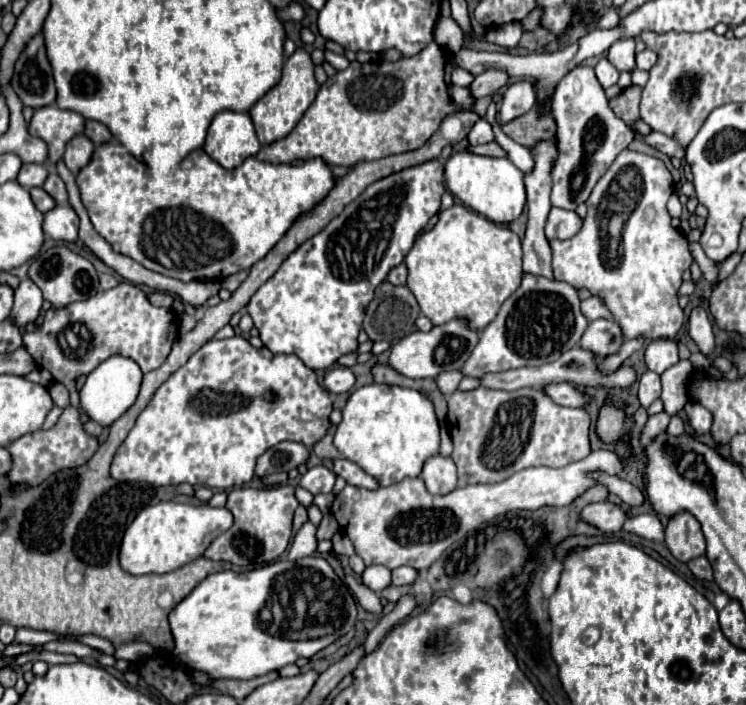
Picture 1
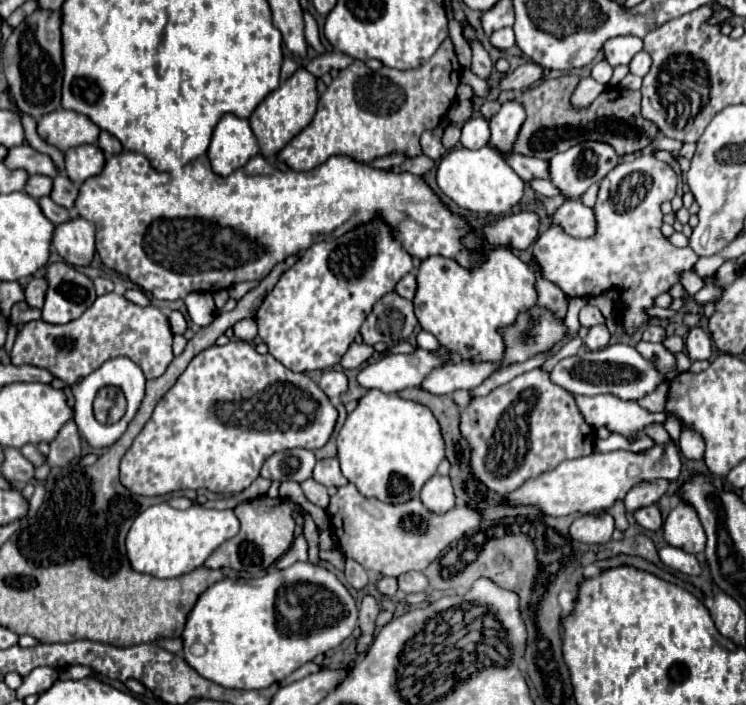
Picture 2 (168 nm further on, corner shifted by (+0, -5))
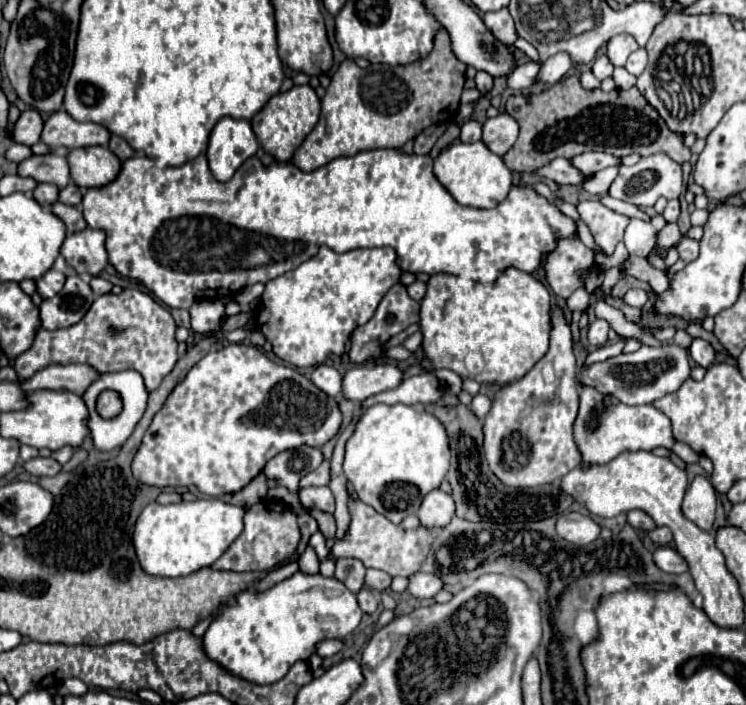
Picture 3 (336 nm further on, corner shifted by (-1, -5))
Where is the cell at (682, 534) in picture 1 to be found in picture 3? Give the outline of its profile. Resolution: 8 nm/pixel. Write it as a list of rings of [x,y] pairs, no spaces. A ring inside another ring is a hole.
[[[695,476],[683,500],[683,514],[699,528],[711,532],[713,520],[715,520],[715,508],[717,508],[717,494],[709,478]]]

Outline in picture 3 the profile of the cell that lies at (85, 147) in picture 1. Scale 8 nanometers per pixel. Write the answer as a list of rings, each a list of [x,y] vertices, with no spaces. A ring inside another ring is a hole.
[[[87,146],[67,154],[71,178],[81,188],[107,186],[121,172],[121,160],[107,146]]]

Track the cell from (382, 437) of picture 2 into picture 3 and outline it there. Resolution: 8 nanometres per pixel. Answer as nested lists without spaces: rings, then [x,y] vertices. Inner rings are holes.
[[[375,404],[367,408],[353,432],[353,436],[347,440],[347,452],[343,470],[347,480],[357,490],[357,496],[361,502],[373,506],[379,514],[385,514],[393,524],[403,522],[407,516],[417,514],[423,498],[441,486],[441,482],[447,476],[449,470],[449,438],[445,432],[445,426],[429,412],[417,410],[415,406],[407,404]]]

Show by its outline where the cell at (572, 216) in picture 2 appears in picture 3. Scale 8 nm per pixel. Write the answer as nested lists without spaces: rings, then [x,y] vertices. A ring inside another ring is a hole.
[[[583,200],[579,202],[577,210],[581,220],[589,226],[595,242],[607,254],[613,254],[617,242],[623,240],[623,232],[625,232],[625,226],[629,224],[629,218],[609,210],[599,200]]]

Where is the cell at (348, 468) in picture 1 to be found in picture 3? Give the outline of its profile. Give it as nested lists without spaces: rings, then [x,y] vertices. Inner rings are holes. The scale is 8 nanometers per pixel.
[[[325,460],[317,470],[309,472],[307,476],[301,478],[299,490],[307,488],[307,486],[327,486],[327,484],[329,484],[329,462]]]

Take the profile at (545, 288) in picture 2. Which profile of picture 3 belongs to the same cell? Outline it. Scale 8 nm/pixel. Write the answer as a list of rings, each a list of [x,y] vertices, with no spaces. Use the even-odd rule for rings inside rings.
[[[561,310],[551,312],[551,346],[549,352],[521,378],[507,386],[503,386],[491,406],[491,412],[483,420],[485,432],[485,456],[493,474],[507,486],[513,488],[529,488],[551,484],[565,476],[569,470],[579,466],[581,454],[573,440],[573,422],[579,408],[579,382],[577,382],[577,368],[571,344],[571,330],[563,318]]]

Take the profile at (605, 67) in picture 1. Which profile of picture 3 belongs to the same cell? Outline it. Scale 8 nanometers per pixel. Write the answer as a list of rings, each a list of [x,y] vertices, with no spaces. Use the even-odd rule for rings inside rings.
[[[603,54],[603,56],[599,56],[595,62],[593,62],[593,74],[599,78],[599,80],[605,80],[605,78],[609,78],[611,74],[613,74],[613,64],[609,62],[609,58]]]

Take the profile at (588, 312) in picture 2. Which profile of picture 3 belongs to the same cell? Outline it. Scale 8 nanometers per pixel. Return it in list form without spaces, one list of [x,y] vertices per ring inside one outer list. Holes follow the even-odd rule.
[[[577,288],[569,298],[567,298],[567,308],[571,312],[579,310],[579,312],[585,312],[589,308],[589,294],[583,290],[583,288]]]

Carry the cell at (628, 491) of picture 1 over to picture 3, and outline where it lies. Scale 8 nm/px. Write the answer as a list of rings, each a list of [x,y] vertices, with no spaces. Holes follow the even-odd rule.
[[[663,526],[663,528],[655,528],[655,530],[651,530],[649,536],[651,536],[651,540],[653,540],[655,544],[659,544],[659,546],[667,546],[667,544],[673,540],[671,530],[665,528],[665,526]]]

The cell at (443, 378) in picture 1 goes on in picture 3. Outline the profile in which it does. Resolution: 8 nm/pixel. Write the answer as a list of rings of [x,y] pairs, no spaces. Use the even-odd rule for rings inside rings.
[[[477,394],[475,398],[473,398],[473,404],[471,404],[471,410],[475,412],[475,416],[479,418],[479,420],[483,420],[485,418],[485,414],[489,412],[489,398],[487,396],[483,396],[483,394]]]

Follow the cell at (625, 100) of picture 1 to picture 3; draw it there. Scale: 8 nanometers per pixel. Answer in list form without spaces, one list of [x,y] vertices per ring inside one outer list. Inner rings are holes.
[[[575,74],[537,96],[511,96],[507,100],[507,112],[519,124],[519,138],[513,144],[513,150],[501,156],[513,172],[535,172],[557,156],[573,158],[591,150],[615,156],[649,156],[665,152],[679,164],[691,158],[691,150],[683,144],[683,136],[665,126],[663,118],[649,106],[649,102],[645,102],[637,88],[615,88],[611,92],[603,92],[601,88],[583,90],[579,76]]]

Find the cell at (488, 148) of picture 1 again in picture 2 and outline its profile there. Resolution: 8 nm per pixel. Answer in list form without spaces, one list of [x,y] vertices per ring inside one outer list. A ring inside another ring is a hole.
[[[498,152],[510,166],[512,170],[524,180],[532,180],[532,178],[548,178],[548,162],[546,160],[538,160],[538,158],[528,158],[516,152]]]

